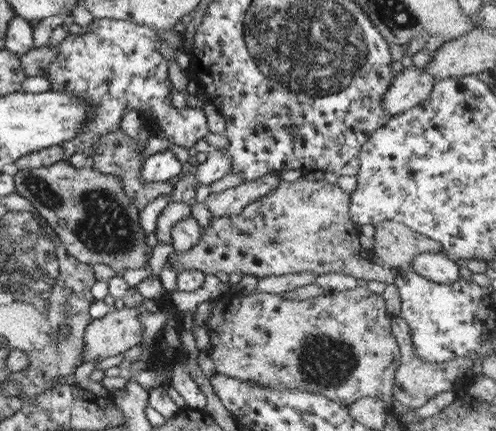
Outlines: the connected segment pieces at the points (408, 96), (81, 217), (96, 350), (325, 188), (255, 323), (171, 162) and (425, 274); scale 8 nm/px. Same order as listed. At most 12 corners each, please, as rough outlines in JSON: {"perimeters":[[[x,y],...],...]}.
{"perimeters":[[[413,65],[392,77],[383,112],[396,115],[427,98],[433,76]],[[55,162],[14,192],[83,264],[147,263],[119,177]],[[158,300],[113,309],[82,334],[84,362],[139,344],[137,316],[158,311]],[[280,181],[167,256],[176,273],[341,273],[361,257],[349,194]],[[379,294],[210,302],[213,373],[348,407],[400,364]],[[161,150],[142,162],[139,178],[169,181],[180,164],[171,151]],[[441,252],[418,254],[407,267],[439,284],[460,278],[459,266]]]}

